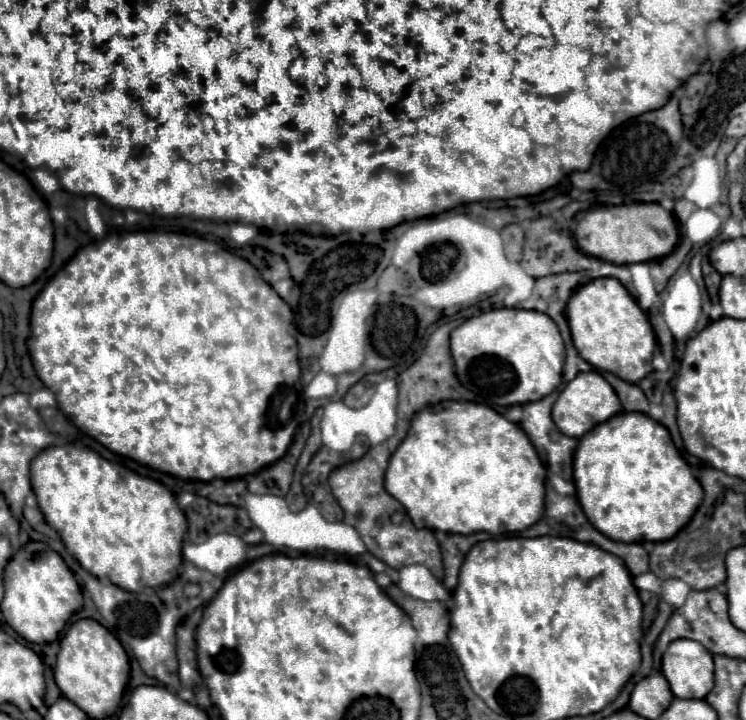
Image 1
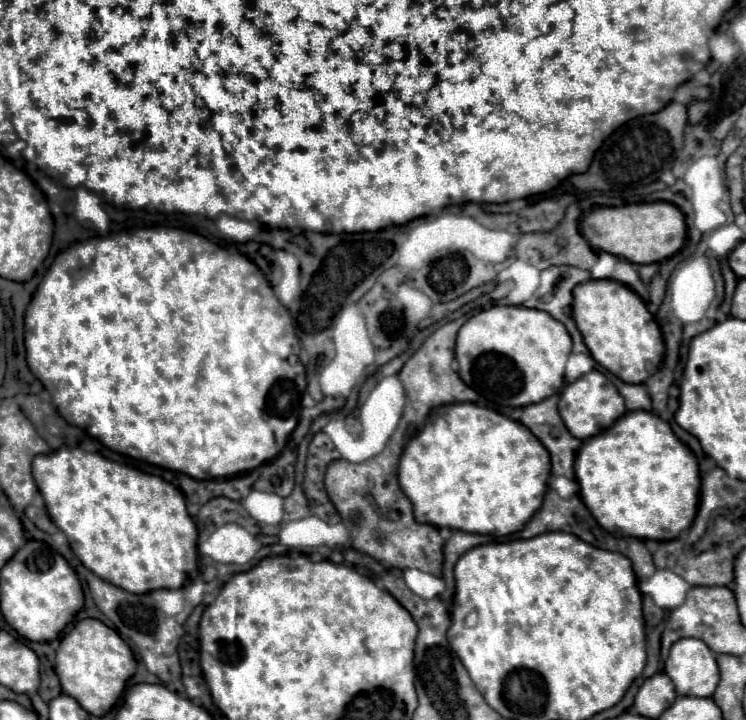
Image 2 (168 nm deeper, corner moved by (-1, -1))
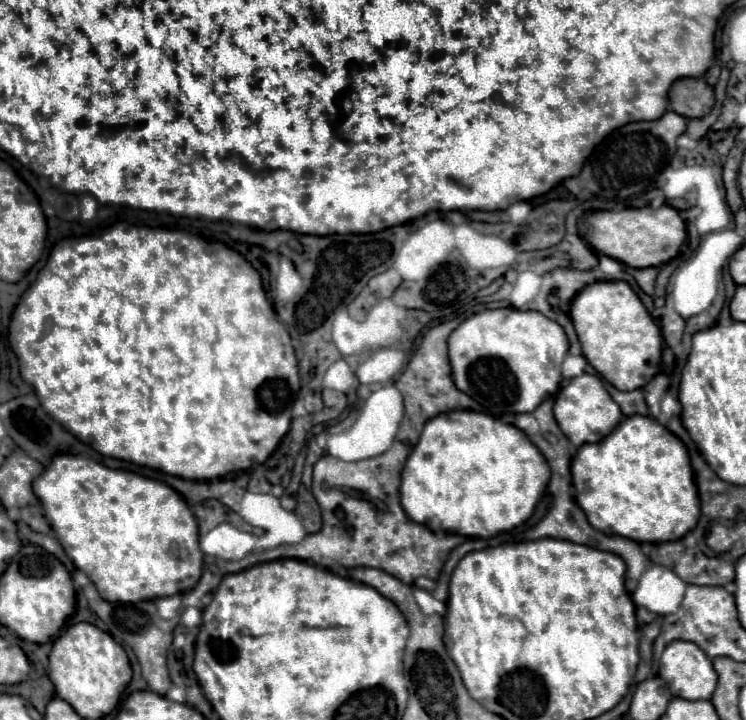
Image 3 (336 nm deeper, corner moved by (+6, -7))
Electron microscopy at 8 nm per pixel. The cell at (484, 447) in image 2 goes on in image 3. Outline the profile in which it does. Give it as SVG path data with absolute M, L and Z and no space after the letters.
M451 410L431 418L409 454L401 472L401 506L413 522L427 526L429 530L449 532L459 536L491 538L499 532L521 526L535 510L541 492L549 482L551 470L543 454L533 446L527 434L511 424L503 424L481 412Z

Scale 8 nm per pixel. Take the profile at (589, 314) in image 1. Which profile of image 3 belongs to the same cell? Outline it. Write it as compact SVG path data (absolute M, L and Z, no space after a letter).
M593 282L571 304L571 320L587 362L617 390L637 390L657 372L663 338L627 282Z

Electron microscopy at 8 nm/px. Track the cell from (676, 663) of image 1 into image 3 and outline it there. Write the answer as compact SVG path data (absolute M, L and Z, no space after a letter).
M671 642L671 646L667 646L667 650L661 656L659 676L667 682L675 698L685 700L709 700L717 686L717 674L713 670L711 660L693 642Z

